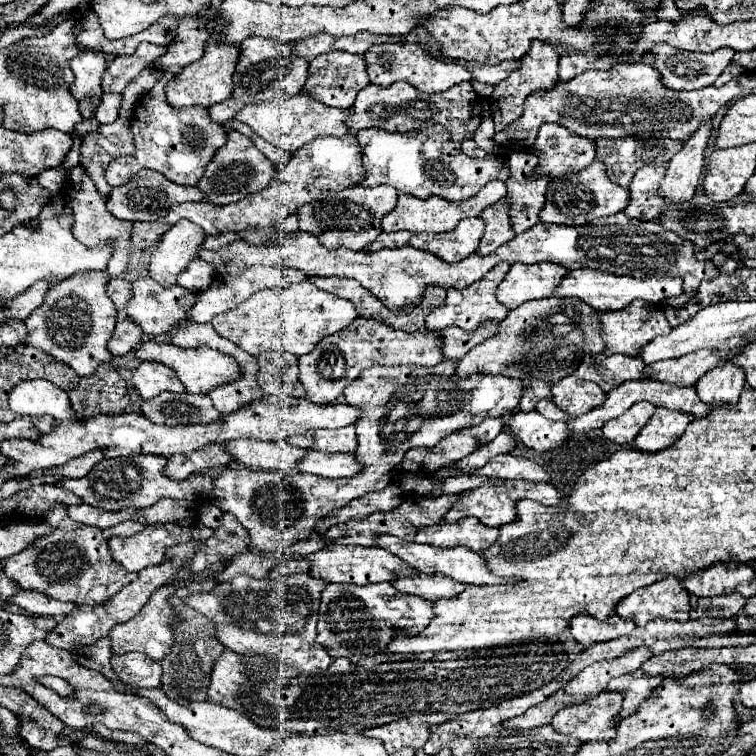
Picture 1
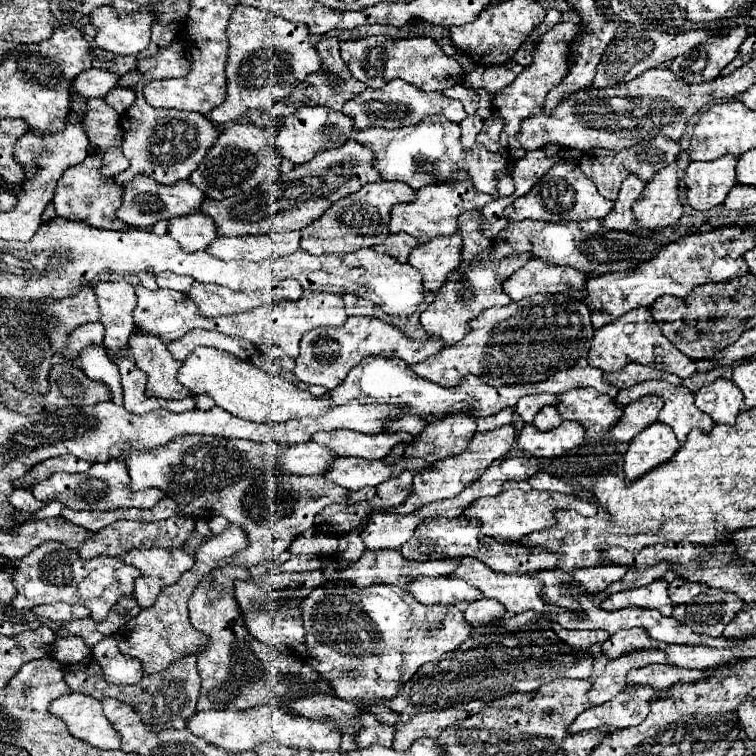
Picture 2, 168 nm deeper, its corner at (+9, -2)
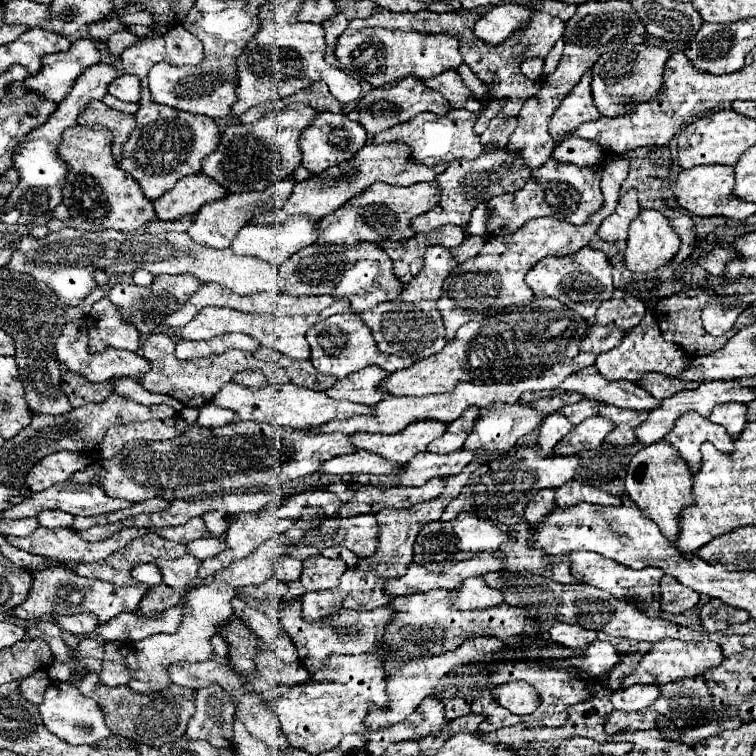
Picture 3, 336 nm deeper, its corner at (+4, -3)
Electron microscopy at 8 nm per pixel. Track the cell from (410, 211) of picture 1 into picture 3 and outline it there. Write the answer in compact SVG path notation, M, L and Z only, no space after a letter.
M487 146L487 152L483 152L483 156L475 160L465 160L465 158L453 160L449 168L435 178L435 184L441 196L439 204L431 208L427 214L421 214L415 220L411 220L411 228L415 232L427 234L445 224L467 226L471 208L475 208L475 204L483 200L489 202L493 196L499 196L499 194L507 194L507 192L513 194L521 190L523 184L529 180L529 176L531 176L531 170L523 164L523 160L519 160L519 156L515 156L513 152L505 152L505 148L497 148L497 146Z

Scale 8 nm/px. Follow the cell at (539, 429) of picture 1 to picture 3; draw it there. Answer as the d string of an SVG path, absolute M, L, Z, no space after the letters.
M591 416L591 418L583 420L581 424L573 426L571 432L563 440L559 440L559 444L555 444L553 452L555 452L555 456L575 456L585 450L597 448L603 444L603 440L611 432L611 428L613 428L613 424L609 420Z

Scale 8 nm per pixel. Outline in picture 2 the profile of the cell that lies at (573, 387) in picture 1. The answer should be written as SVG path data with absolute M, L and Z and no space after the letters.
M572 389L564 395L560 395L562 403L558 405L558 411L562 419L584 423L584 427L592 427L594 431L608 431L622 419L624 407L616 407L614 399L608 395L602 395L594 389Z

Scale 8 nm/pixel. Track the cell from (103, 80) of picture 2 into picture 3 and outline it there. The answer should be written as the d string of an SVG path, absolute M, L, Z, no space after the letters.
M121 74L109 84L109 94L117 96L123 102L139 102L141 82L131 74Z

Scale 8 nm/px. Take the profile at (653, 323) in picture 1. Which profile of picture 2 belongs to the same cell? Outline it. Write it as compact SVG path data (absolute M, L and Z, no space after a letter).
M649 307L634 309L621 318L610 323L608 327L602 327L596 331L596 337L592 339L590 353L588 353L590 367L598 367L604 373L620 371L628 363L640 363L640 365L652 365L662 371L674 373L682 379L696 373L696 361L686 357L682 351L678 351L660 331L652 317Z

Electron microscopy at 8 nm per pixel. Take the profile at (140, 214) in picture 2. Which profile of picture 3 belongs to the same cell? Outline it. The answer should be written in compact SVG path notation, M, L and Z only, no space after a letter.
M193 174L181 178L173 190L153 200L153 206L159 220L179 220L197 214L203 204L221 200L223 196L227 196L227 192L213 180L207 180L203 174Z

